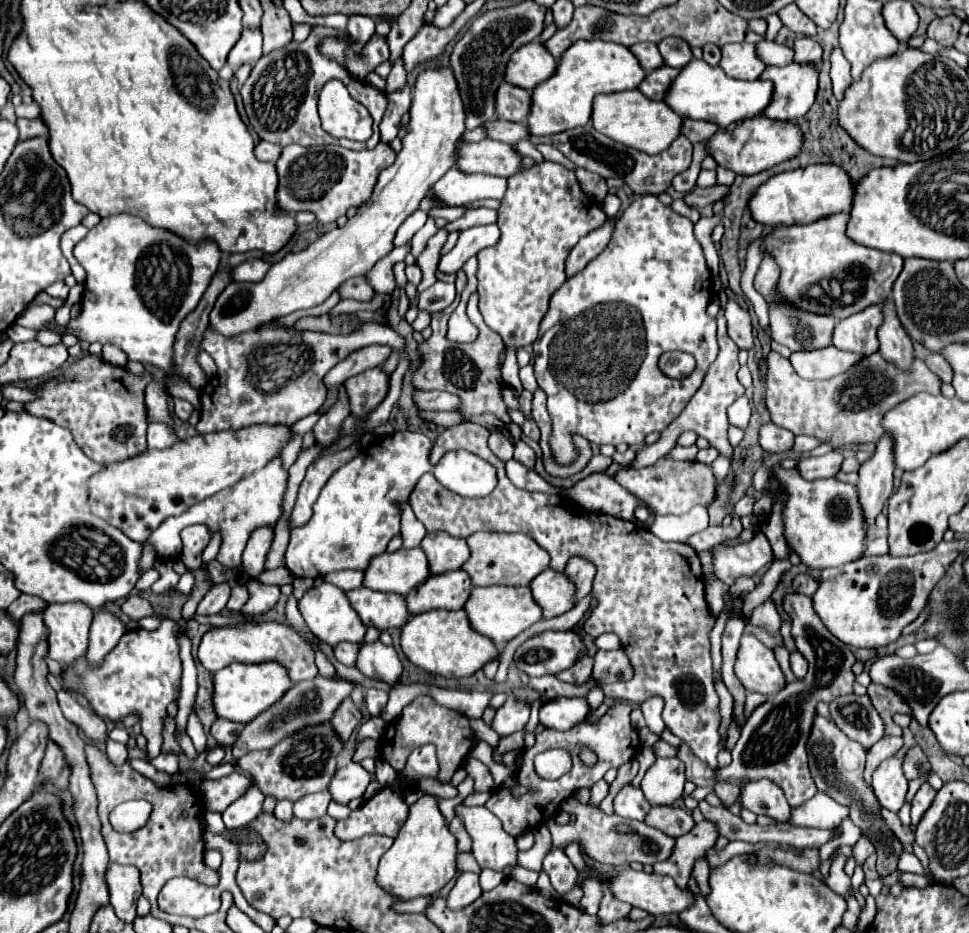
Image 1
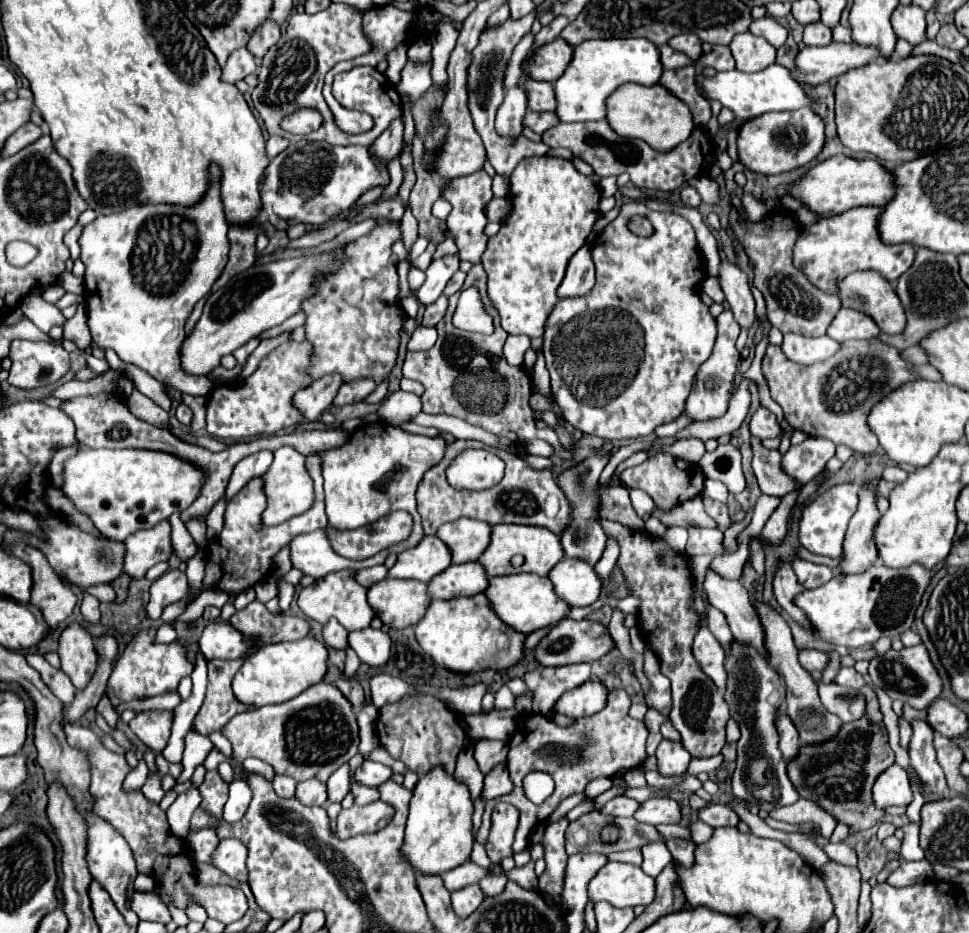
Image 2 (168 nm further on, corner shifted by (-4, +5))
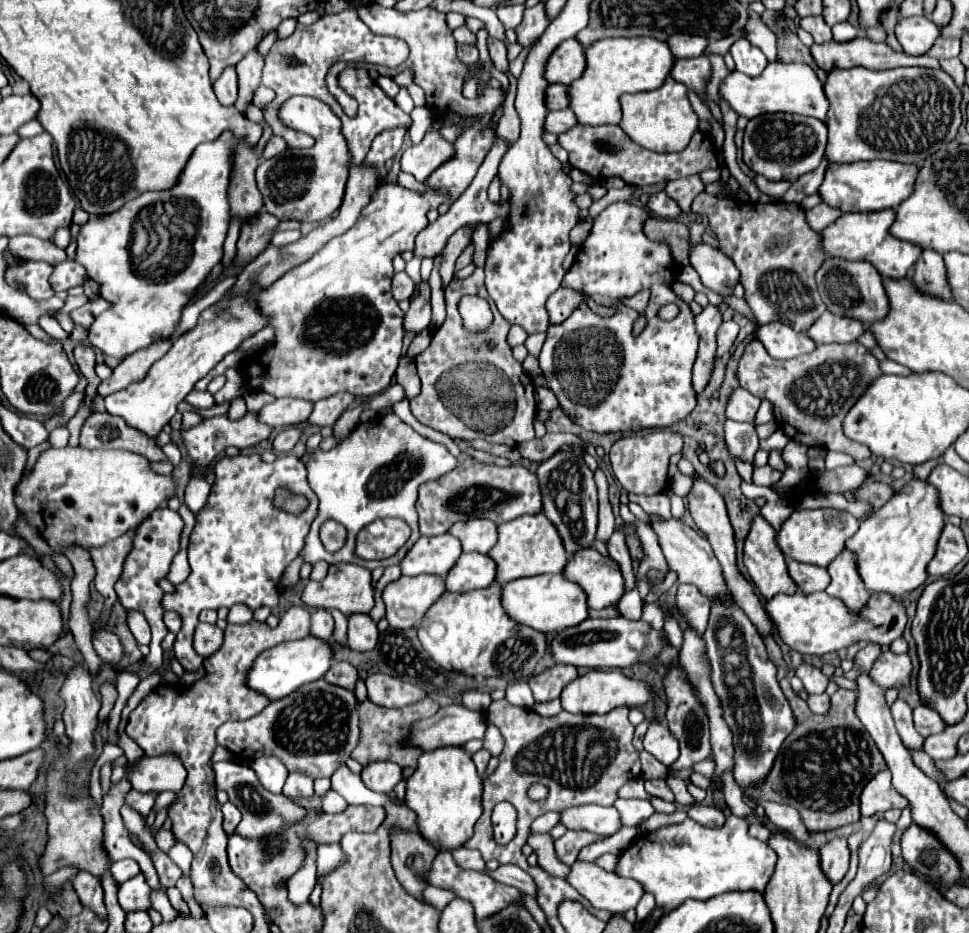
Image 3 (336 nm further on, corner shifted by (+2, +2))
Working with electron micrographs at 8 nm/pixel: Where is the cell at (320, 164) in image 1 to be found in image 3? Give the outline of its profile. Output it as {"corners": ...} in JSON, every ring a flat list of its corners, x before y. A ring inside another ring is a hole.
{"corners":[[307,96,289,98,281,106,279,116,287,126,313,136,317,142,309,150,291,148,289,152,259,164,255,178,257,188,263,196,263,210,273,216,281,216,281,220,301,220,301,222,325,220,341,206,349,176,347,168,349,154,345,138,341,136,341,120,325,102]]}

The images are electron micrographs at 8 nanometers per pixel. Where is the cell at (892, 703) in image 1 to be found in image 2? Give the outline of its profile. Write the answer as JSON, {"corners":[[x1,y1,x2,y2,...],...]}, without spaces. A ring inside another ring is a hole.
{"corners":[[863,687,861,691,867,697,867,717,863,717,863,721,843,725,843,733,839,733,827,745,817,745,815,749,801,747,799,757,787,765,787,773,795,789,799,789,799,795,819,801,823,809,835,813,837,821,849,825,851,833,869,829,883,821,885,811,875,807,871,787,879,773,883,773,895,761,889,741,883,741,883,737,887,737,887,729,883,725,883,713,879,709,875,689]]}

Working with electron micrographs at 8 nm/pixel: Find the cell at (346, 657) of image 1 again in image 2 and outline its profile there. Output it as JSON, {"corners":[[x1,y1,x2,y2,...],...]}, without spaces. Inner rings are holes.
{"corners":[[329,621,327,625,323,625,323,639,329,647,333,649,341,649,345,651,349,647,349,641,347,641,349,633,337,623,337,621]]}

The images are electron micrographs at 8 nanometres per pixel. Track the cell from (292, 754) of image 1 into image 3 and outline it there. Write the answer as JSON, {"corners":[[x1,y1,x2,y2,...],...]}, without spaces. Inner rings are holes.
{"corners":[[323,678,303,684,297,692,273,700,253,718,221,724,217,728,217,742,227,748,237,762,251,762,263,754,273,754,289,772,305,772,313,780,331,776,351,756,359,742,355,692,327,684]]}

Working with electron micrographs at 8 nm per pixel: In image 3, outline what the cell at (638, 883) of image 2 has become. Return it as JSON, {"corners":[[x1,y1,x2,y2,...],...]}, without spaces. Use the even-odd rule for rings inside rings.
{"corners":[[575,862,567,874,567,882,599,910,623,914,635,908,643,896,641,886,635,880,625,880,613,872,605,872,595,864]]}

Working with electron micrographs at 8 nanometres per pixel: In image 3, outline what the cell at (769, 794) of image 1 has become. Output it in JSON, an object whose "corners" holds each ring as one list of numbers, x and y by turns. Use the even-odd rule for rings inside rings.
{"corners":[[711,602,711,614,703,638,713,664,713,686,725,710,725,720,733,730,733,774,739,786,745,788,765,778,783,740,795,728,795,720,789,702,777,684,777,666,771,662,757,628,737,604]]}

